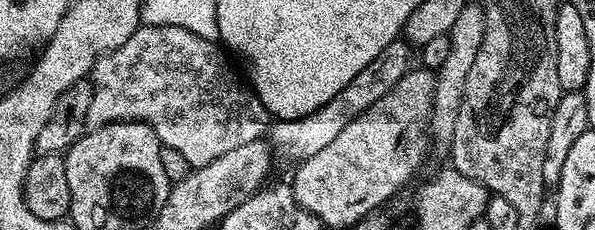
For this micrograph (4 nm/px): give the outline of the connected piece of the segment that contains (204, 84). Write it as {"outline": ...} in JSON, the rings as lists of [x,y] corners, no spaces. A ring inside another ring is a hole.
{"outline":[[[141,25],[140,29],[134,32],[134,36],[130,36],[130,40],[126,40],[126,44],[122,44],[122,48],[102,55],[93,64],[90,75],[90,81],[93,86],[93,99],[90,101],[87,125],[95,128],[105,126],[111,122],[144,122],[156,133],[156,137],[160,139],[161,146],[174,148],[174,152],[182,152],[182,156],[186,156],[189,167],[192,168],[210,164],[214,160],[218,160],[218,156],[226,156],[226,152],[234,152],[234,148],[242,148],[242,144],[250,144],[251,142],[263,139],[270,130],[268,109],[260,103],[255,92],[249,89],[243,81],[240,83],[236,79],[235,72],[224,63],[224,58],[220,55],[219,49],[221,50],[221,47],[216,42],[208,42],[205,38],[194,36],[192,32],[186,32],[184,28]]]}

